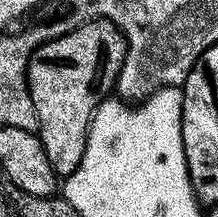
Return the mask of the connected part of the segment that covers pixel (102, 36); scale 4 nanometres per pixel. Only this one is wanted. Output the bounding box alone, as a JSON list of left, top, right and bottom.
[28,20,128,176]

